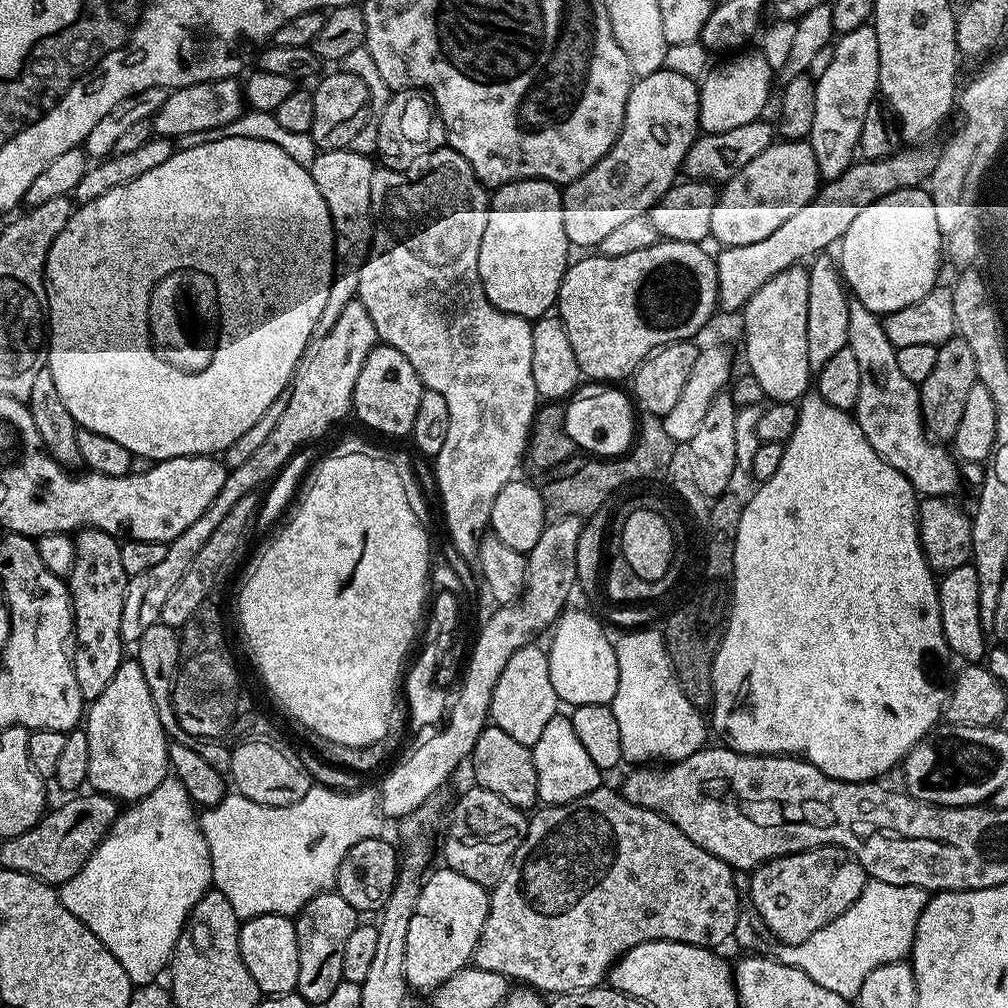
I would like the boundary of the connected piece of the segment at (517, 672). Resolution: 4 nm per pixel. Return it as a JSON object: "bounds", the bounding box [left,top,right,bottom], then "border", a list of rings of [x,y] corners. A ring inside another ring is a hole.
{"bounds":[490,643,558,746],"border":[[[535,643],[527,644],[510,654],[510,662],[506,662],[506,670],[502,670],[490,702],[491,723],[514,738],[514,742],[529,746],[542,738],[546,722],[558,715],[558,701],[548,674],[548,658],[543,647],[536,647]]]}

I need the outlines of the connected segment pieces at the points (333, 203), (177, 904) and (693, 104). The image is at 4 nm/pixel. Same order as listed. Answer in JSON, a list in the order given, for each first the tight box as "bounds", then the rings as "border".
[{"bounds":[310,146,374,330],"border":[[[336,146],[324,150],[317,155],[310,165],[312,181],[318,186],[326,206],[330,210],[330,218],[335,232],[334,240],[334,275],[330,294],[326,298],[326,310],[322,310],[322,318],[316,320],[317,329],[326,330],[338,322],[338,314],[346,310],[351,300],[357,299],[356,287],[358,274],[364,264],[364,257],[370,251],[370,229],[374,224],[372,210],[372,174],[374,164],[369,157],[349,151],[347,147]]]},{"bounds":[58,778,213,986],"border":[[[166,778],[150,795],[144,796],[141,800],[137,800],[125,808],[128,809],[125,812],[123,809],[117,815],[116,821],[108,827],[108,833],[104,835],[99,846],[92,851],[90,858],[82,866],[82,870],[78,870],[78,874],[74,874],[74,878],[70,878],[65,884],[59,885],[58,895],[62,906],[66,906],[66,910],[70,910],[70,914],[74,914],[74,918],[81,920],[104,943],[108,953],[120,963],[122,970],[126,970],[126,974],[133,985],[139,986],[153,983],[157,979],[156,975],[163,968],[165,971],[169,967],[172,952],[176,949],[176,943],[180,937],[180,932],[184,929],[184,923],[188,920],[188,915],[192,913],[194,905],[213,887],[212,859],[204,831],[200,828],[197,809],[193,805],[192,799],[186,794],[186,786],[182,786],[180,780]]]},{"bounds":[562,70,698,249],"border":[[[661,70],[633,83],[614,146],[586,174],[563,189],[562,230],[566,230],[573,249],[595,249],[618,226],[644,216],[677,183],[686,154],[698,135],[698,84],[687,78],[679,71]]]}]

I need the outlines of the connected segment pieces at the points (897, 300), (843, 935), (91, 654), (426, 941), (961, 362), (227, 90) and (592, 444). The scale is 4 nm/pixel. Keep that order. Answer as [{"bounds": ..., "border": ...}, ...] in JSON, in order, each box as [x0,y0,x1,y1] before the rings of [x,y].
[{"bounds":[838,191,940,314],"border":[[[901,191],[866,206],[854,218],[838,244],[838,271],[847,291],[863,308],[874,314],[902,310],[937,287],[940,239],[927,191]]]},{"bounds":[778,879,929,1001],"border":[[[869,879],[860,897],[846,911],[838,914],[838,918],[834,918],[826,926],[822,926],[822,930],[810,934],[810,938],[806,938],[800,944],[781,947],[778,959],[781,964],[791,964],[793,968],[802,969],[811,980],[818,982],[818,986],[834,990],[834,994],[855,1001],[870,970],[878,970],[878,966],[903,961],[911,953],[918,918],[928,905],[929,899],[929,893],[918,886],[894,886],[890,882]]]},{"bounds":[66,528,130,702],"border":[[[85,528],[77,536],[80,537],[74,540],[76,557],[72,560],[72,573],[66,576],[74,629],[70,661],[81,696],[85,701],[91,702],[106,690],[107,684],[114,678],[122,661],[120,623],[124,590],[130,577],[122,570],[117,537],[107,536],[97,528]]]},{"bounds":[404,866,489,990],"border":[[[440,866],[430,876],[421,883],[420,897],[406,930],[404,979],[409,989],[434,990],[455,972],[469,967],[480,931],[488,917],[489,893],[485,885],[447,866]]]},{"bounds":[918,339,977,441],"border":[[[962,339],[947,340],[936,348],[934,366],[930,374],[926,374],[924,381],[918,385],[924,431],[933,441],[951,441],[952,435],[961,431],[960,419],[964,416],[964,403],[967,402],[972,387],[976,388],[977,384],[976,360]]]},{"bounds":[154,79,246,138],"border":[[[239,79],[207,80],[185,88],[174,88],[168,92],[166,102],[154,114],[154,132],[160,138],[179,138],[186,134],[198,134],[224,128],[242,115],[246,105]]]},{"bounds":[564,382,638,458],"border":[[[604,382],[585,383],[564,408],[566,434],[579,451],[581,448],[582,451],[589,452],[589,457],[619,458],[633,446],[638,427],[638,416],[632,413],[634,400],[627,391],[619,392],[616,388],[619,387]]]}]

